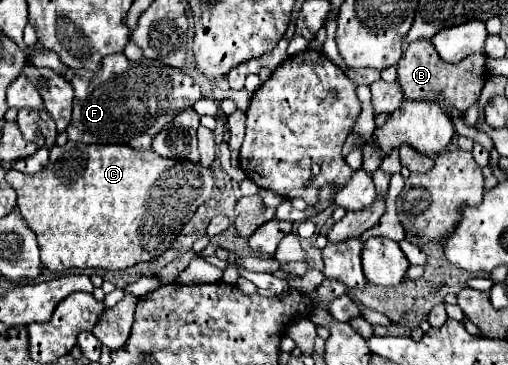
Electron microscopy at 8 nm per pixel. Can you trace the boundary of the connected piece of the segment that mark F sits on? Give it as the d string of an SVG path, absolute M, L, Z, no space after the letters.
M112 54L104 58L98 72L76 70L70 84L74 88L74 110L72 122L66 128L68 138L84 144L126 144L136 150L148 150L152 138L164 128L164 124L172 122L174 114L178 114L184 108L190 108L202 96L200 86L182 70L164 66L162 62L148 58L132 62L124 54Z

